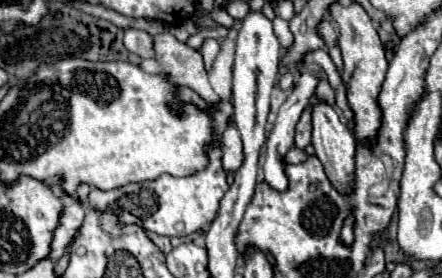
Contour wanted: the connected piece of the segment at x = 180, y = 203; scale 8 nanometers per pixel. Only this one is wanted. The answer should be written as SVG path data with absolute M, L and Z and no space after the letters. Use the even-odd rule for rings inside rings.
M213 144L209 148L209 168L205 172L197 172L197 176L187 176L187 178L173 178L173 176L159 176L157 180L147 180L147 182L137 182L137 190L131 186L125 188L115 188L115 190L99 190L91 188L87 196L87 204L95 212L113 212L119 218L121 226L127 224L137 224L145 232L155 232L155 234L165 234L165 236L191 236L193 232L199 232L207 224L211 224L217 216L219 202L223 194L229 190L227 184L227 174L221 168L221 148ZM133 208L139 208L139 216L133 214Z

